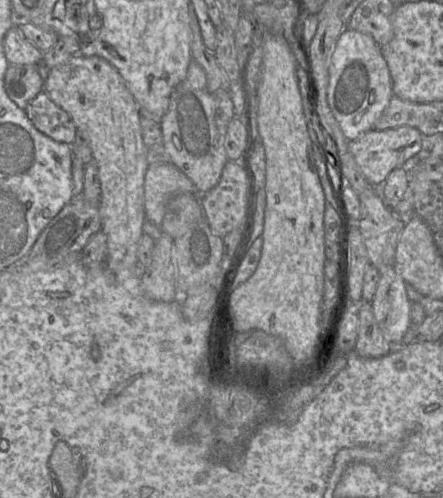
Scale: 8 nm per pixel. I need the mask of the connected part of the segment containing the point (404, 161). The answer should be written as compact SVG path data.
M400 126L386 130L371 129L362 133L354 140L348 141L348 149L365 178L374 187L381 187L391 171L405 167L408 170L410 163L422 148L423 135L411 126Z

